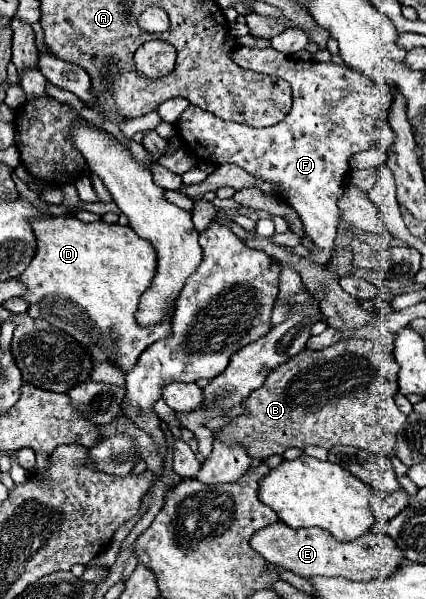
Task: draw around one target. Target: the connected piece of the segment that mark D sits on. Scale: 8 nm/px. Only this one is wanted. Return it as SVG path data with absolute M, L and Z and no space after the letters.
M74 215L34 217L30 219L30 227L36 235L36 255L20 275L20 281L26 285L22 299L28 303L32 317L42 317L50 325L70 333L90 353L94 363L112 361L124 371L130 371L136 365L138 355L154 341L170 335L170 319L154 327L140 327L136 323L134 315L138 299L148 289L150 279L156 273L156 251L130 227L122 227L118 223L108 225L104 221L82 223Z

